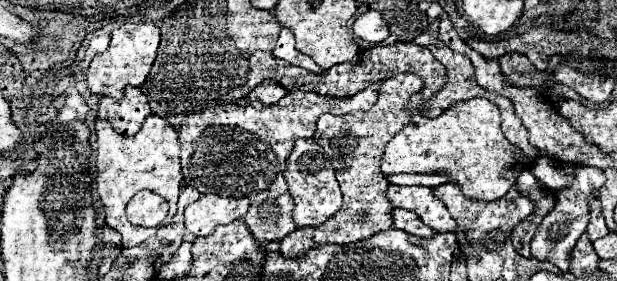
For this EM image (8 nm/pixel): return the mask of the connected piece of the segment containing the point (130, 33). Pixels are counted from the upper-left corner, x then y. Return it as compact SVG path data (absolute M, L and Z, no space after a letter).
M126 23L112 31L112 41L102 55L96 55L88 67L88 87L96 95L122 97L122 89L126 85L140 87L156 59L158 43L160 43L160 27L156 23Z

